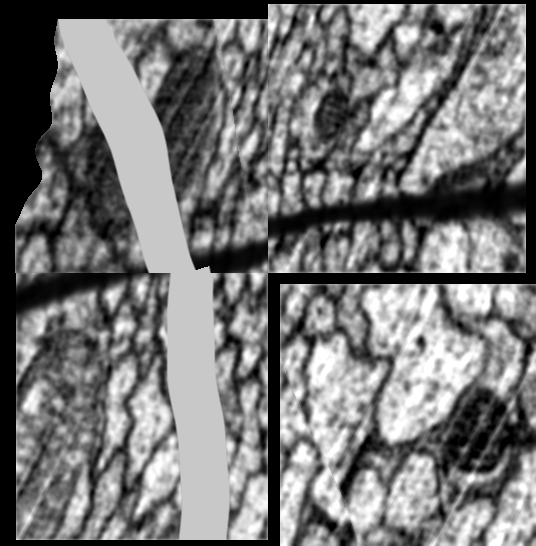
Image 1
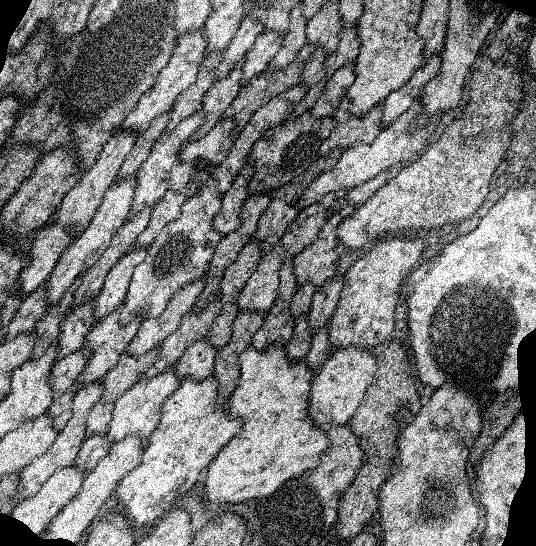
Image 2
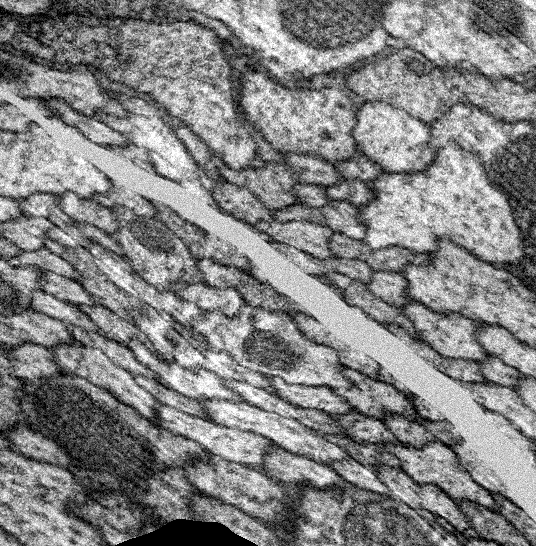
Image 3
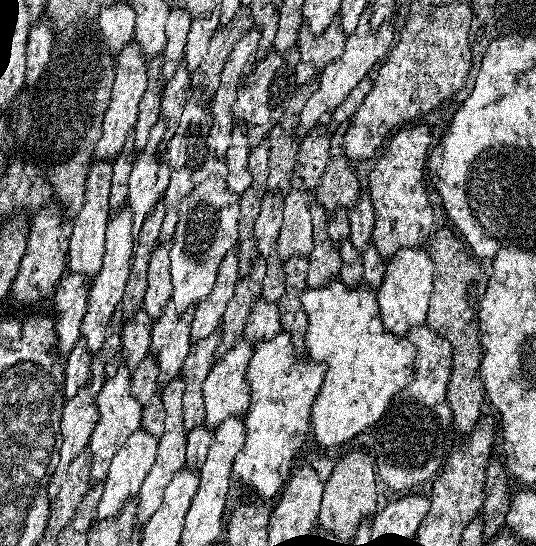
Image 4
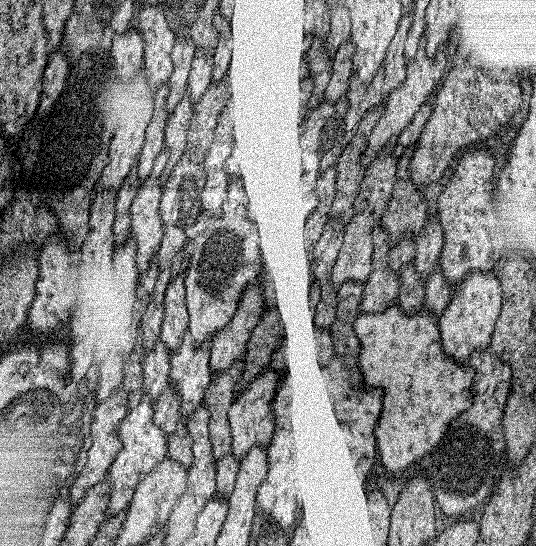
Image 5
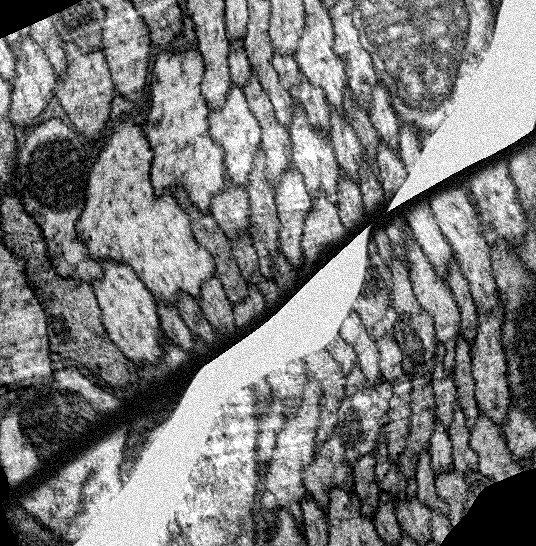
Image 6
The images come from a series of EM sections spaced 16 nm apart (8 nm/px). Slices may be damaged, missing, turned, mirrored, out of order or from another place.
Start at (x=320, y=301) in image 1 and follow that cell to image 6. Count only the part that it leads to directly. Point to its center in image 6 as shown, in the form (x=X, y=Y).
(x=227, y=208)

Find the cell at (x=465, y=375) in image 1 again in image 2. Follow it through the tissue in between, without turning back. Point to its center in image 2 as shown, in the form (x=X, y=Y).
(x=277, y=442)

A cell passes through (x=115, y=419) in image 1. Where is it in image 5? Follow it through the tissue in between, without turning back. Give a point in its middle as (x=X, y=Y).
(x=109, y=415)

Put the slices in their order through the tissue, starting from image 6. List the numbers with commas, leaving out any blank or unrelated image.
6, 5, 4, 3, 2, 1

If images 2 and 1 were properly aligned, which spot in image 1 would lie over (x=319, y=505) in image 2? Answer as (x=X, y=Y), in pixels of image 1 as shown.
(x=500, y=411)

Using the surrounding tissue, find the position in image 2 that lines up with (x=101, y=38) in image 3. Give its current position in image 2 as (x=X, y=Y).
(x=491, y=122)

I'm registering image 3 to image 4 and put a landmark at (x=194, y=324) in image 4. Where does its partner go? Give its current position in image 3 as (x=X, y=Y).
(x=365, y=373)

